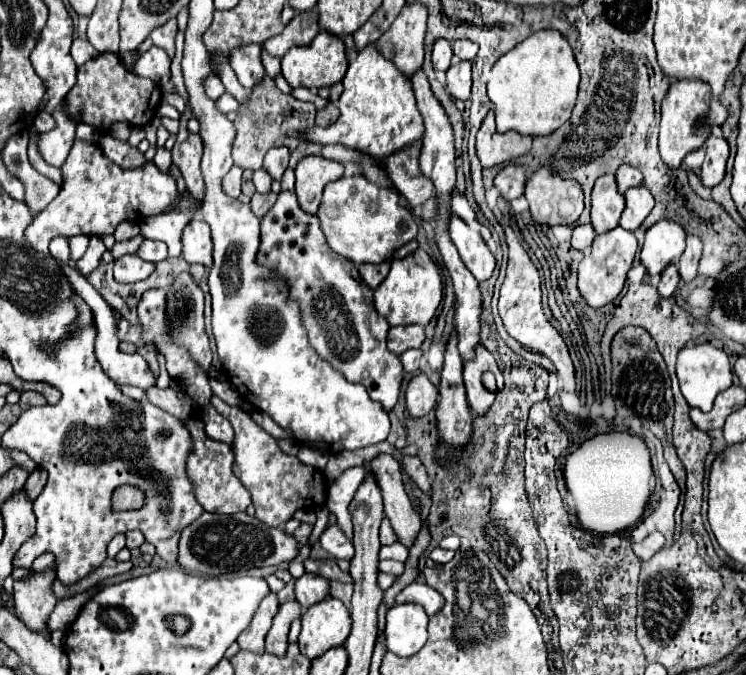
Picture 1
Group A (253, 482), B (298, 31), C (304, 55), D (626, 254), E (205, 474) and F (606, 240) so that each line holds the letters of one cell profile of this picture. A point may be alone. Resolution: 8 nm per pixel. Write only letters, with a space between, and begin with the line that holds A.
A
B
C
D F
E

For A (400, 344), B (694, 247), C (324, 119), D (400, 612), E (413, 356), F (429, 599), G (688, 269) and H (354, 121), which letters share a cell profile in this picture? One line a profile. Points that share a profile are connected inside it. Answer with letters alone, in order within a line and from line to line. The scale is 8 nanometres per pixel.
A
B G
C
D
E
F
H

